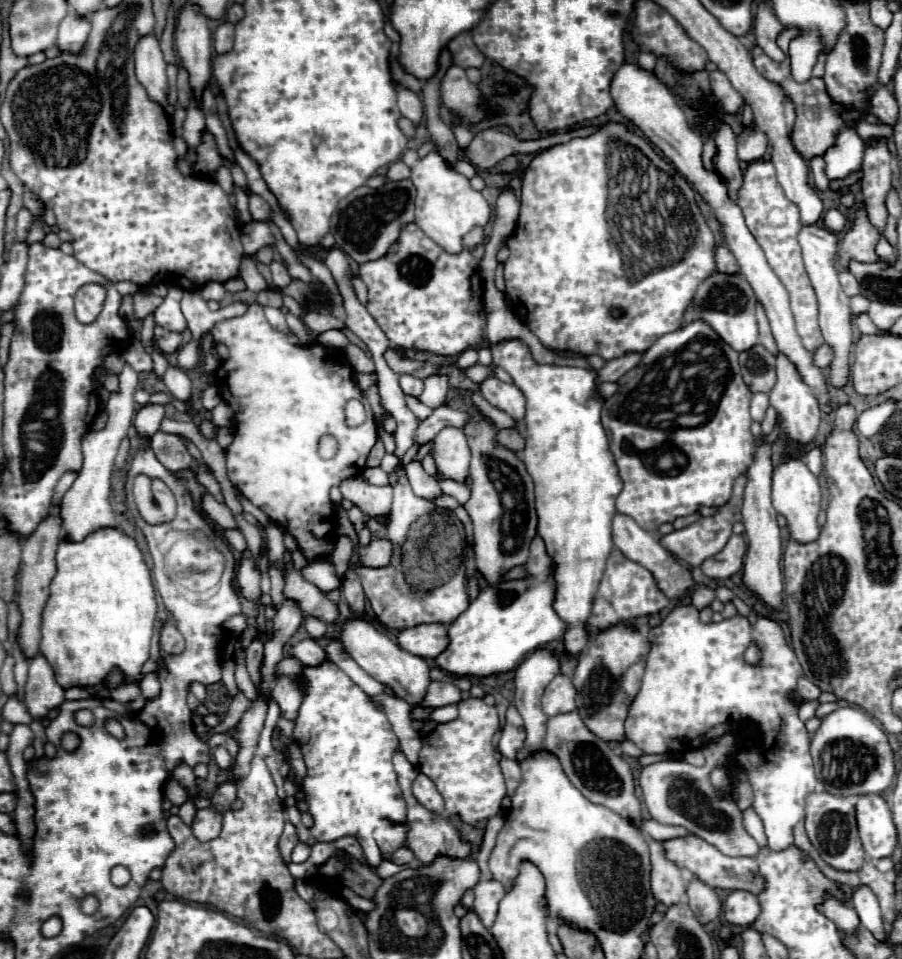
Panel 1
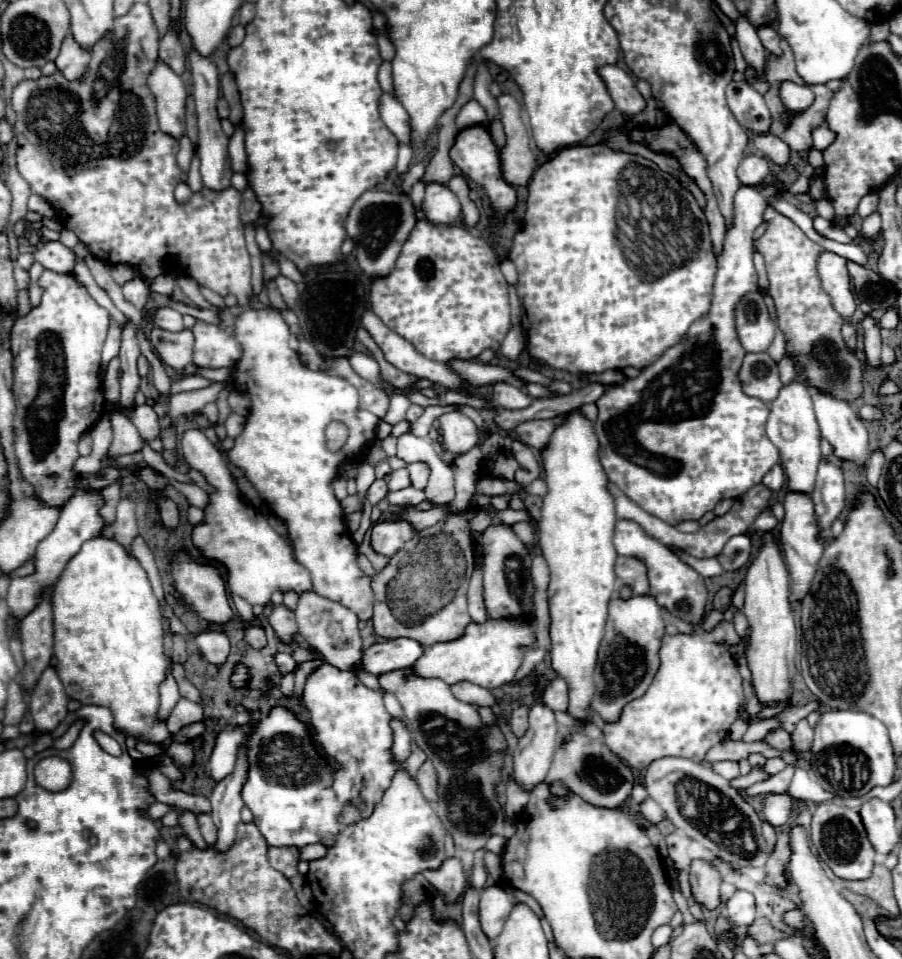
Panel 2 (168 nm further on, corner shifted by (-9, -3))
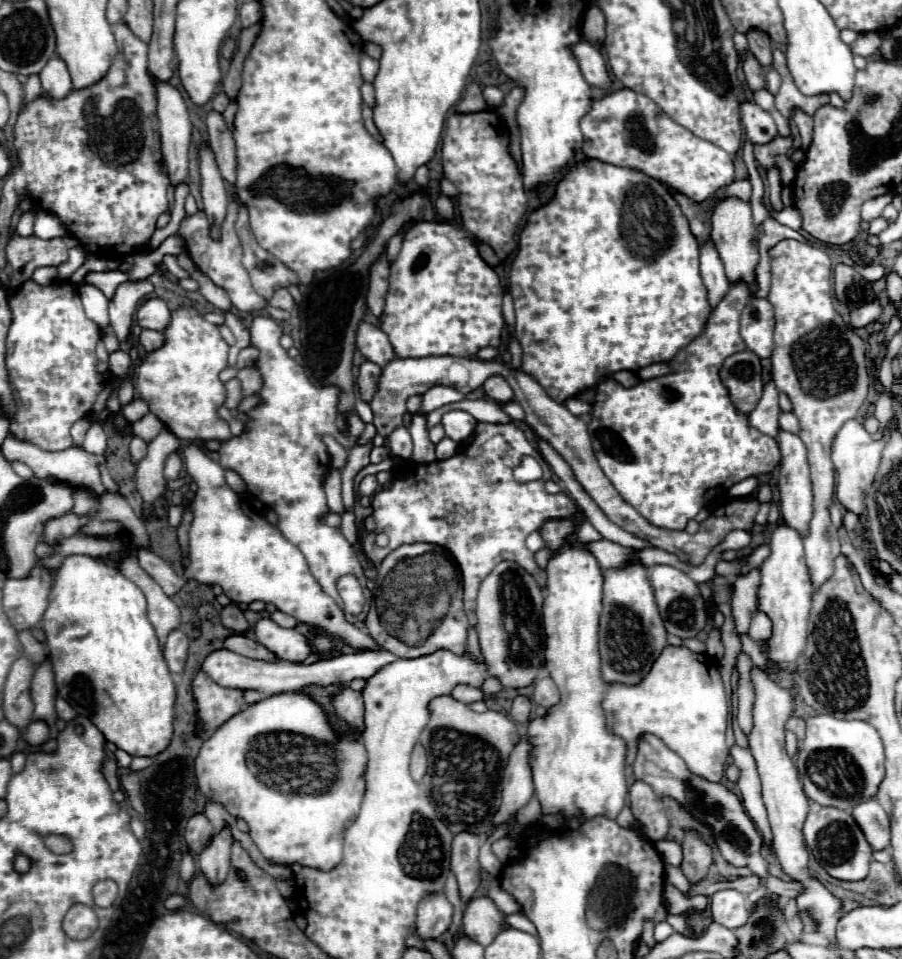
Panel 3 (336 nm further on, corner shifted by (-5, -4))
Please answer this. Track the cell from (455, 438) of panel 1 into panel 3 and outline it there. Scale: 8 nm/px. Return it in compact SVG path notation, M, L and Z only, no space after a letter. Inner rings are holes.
M449 411L449 413L443 415L441 425L445 427L445 435L451 441L461 443L461 441L465 441L473 433L477 421L469 413L465 413L465 411Z

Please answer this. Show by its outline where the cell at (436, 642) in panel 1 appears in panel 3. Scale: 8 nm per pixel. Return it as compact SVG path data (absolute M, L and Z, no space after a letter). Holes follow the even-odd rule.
M219 649L203 661L203 671L221 687L241 689L241 691L253 689L253 691L273 695L273 693L285 693L285 691L299 691L307 685L331 685L331 683L347 685L349 681L353 681L357 677L369 679L377 671L381 671L385 665L389 665L397 659L399 657L387 649L373 649L373 651L365 649L365 651L355 651L351 655L323 659L313 665L301 665L301 663L289 663L289 661L277 661L275 665L267 665L265 661L251 661L247 657L239 657L237 653L231 653L229 649Z

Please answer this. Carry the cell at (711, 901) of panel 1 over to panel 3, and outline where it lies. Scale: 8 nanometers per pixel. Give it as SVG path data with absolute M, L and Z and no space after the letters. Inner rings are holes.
M687 831L683 841L683 863L681 863L683 875L691 883L699 883L707 877L711 863L713 863L711 847L705 845L695 831Z

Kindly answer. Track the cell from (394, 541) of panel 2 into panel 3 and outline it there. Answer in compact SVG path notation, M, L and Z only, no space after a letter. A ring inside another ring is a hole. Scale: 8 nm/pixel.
M477 423L475 439L469 445L463 445L453 457L433 461L431 465L401 465L393 485L373 495L371 507L377 527L373 533L363 537L365 555L375 563L375 567L379 567L381 561L403 543L427 541L447 547L463 573L465 613L469 625L477 623L475 601L479 583L499 561L515 561L523 565L523 569L527 569L535 581L545 587L545 571L537 567L533 553L525 547L525 539L529 533L539 531L547 517L579 517L579 509L567 495L547 495L543 479L531 483L515 481L513 467L523 455L537 459L545 469L545 475L551 475L545 459L525 439L519 427L513 423ZM377 533L385 533L389 537L387 547L375 545Z

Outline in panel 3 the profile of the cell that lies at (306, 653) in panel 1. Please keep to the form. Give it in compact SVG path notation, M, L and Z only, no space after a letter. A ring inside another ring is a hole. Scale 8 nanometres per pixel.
M233 635L225 641L225 647L233 653L239 653L243 657L249 657L249 659L257 659L257 661L277 661L277 655L273 651L269 651L267 647L263 647L261 643L249 639L247 635Z

